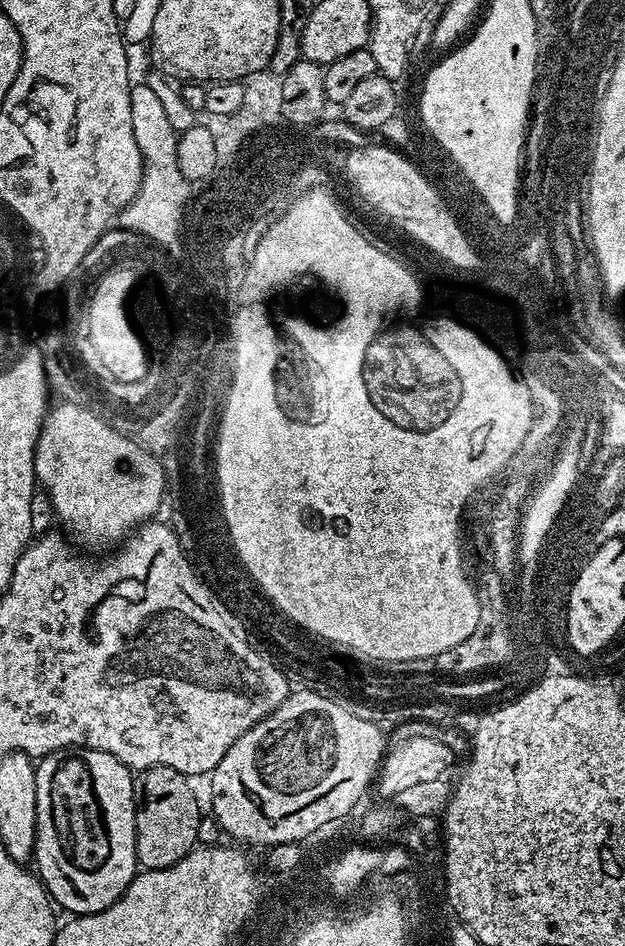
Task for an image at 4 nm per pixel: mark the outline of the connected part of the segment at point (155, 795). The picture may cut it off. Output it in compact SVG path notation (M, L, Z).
M150 766L139 773L134 784L136 798L136 862L144 870L174 866L197 847L198 826L202 817L200 800L192 789L193 781L174 766Z

